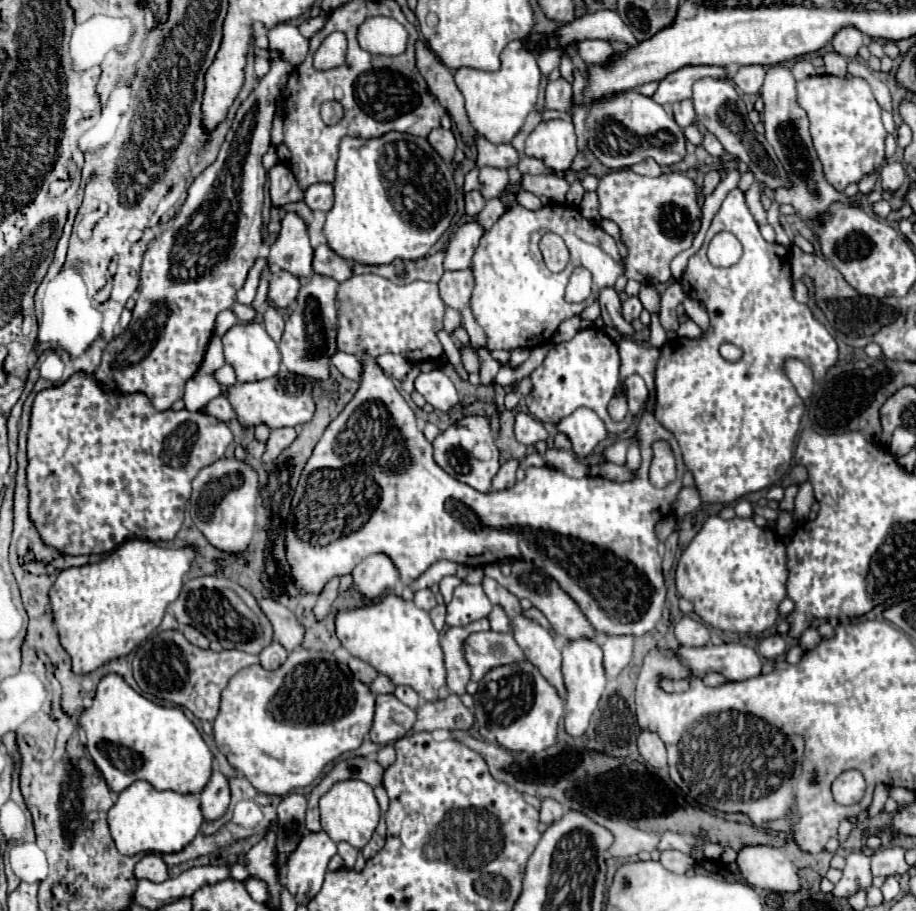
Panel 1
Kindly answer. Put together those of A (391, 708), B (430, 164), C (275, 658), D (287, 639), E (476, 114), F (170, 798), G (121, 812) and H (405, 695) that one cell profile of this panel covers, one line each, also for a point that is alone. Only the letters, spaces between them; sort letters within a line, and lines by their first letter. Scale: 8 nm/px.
A
B
C
D
E
F G
H

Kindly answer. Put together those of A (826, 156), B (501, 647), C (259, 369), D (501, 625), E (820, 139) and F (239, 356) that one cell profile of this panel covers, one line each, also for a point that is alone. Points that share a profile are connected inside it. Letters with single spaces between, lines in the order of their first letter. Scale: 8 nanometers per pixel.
A E
B
C F
D

